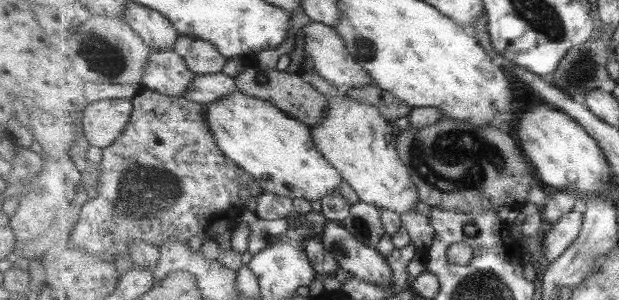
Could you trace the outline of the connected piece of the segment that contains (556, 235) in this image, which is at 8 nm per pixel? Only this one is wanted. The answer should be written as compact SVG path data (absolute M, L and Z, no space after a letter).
M570 211L566 213L557 225L551 226L544 236L544 261L553 263L573 245L580 236L584 224L584 213Z

